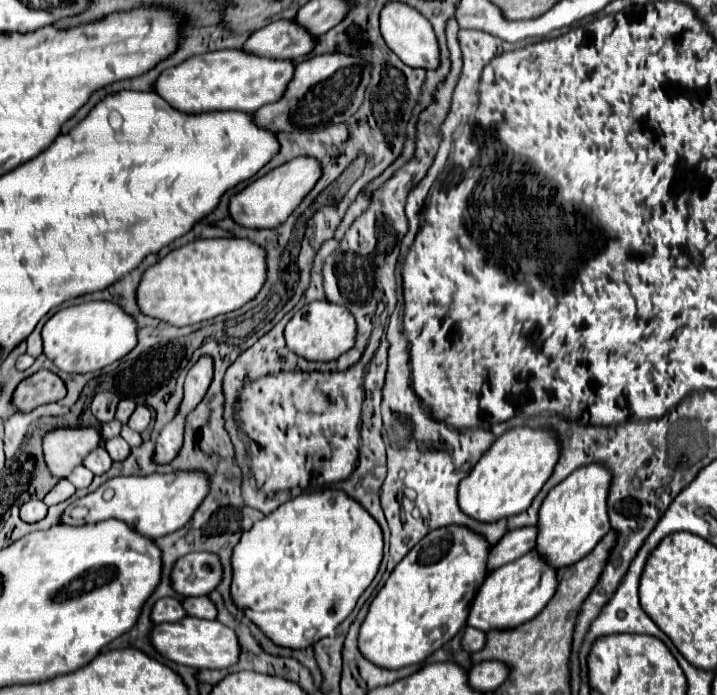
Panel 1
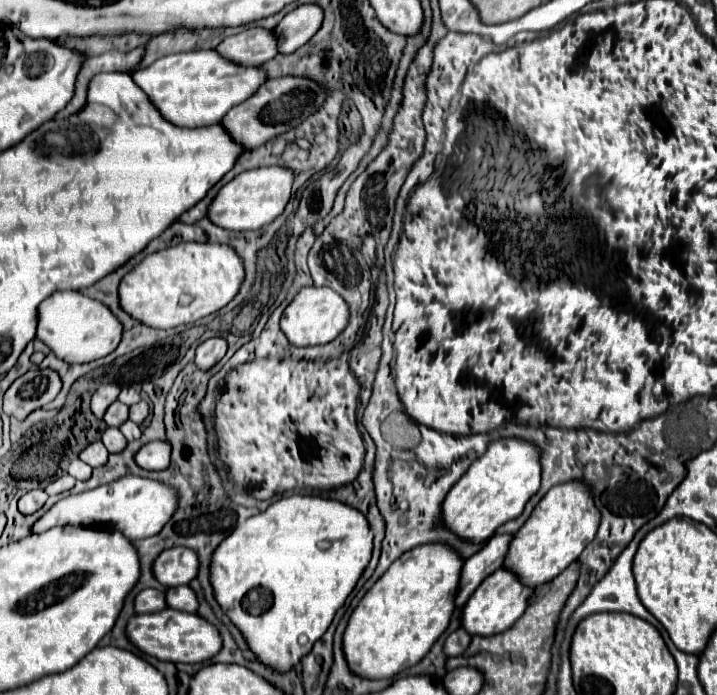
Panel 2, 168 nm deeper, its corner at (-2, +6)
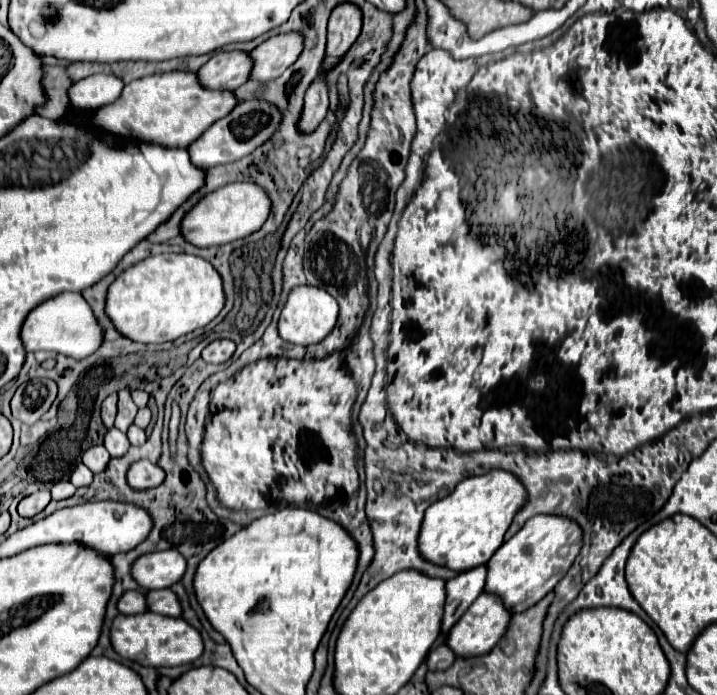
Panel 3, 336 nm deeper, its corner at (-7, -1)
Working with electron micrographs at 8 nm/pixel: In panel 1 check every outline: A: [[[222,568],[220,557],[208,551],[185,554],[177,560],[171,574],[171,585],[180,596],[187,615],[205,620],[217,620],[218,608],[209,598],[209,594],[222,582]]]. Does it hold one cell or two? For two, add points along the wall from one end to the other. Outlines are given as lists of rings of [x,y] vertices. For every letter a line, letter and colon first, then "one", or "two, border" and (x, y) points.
A: two, border (208, 596), (196, 595), (183, 596), (181, 598)

